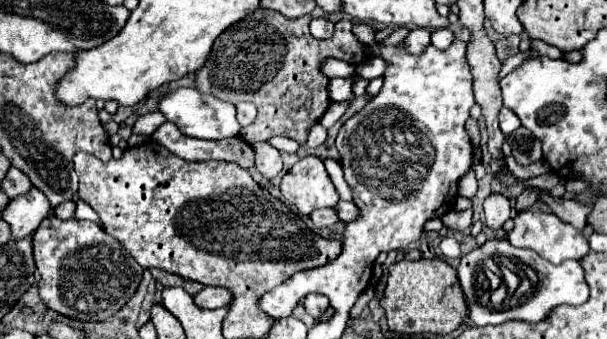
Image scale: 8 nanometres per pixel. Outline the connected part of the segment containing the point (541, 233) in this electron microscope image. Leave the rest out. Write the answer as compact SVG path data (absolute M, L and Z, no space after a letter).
M527 209L527 211L519 211L519 215L513 221L515 221L515 229L509 235L509 243L515 247L533 249L551 263L561 263L565 259L581 259L583 255L587 255L589 239L579 229L563 223L555 213L545 213L541 209Z

